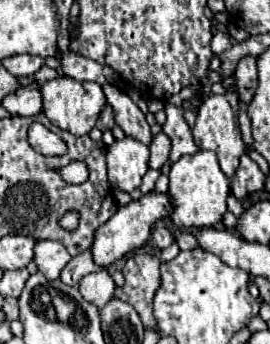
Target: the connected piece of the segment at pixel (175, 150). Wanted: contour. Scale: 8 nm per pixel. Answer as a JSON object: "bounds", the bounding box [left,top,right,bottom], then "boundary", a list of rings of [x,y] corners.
{"bounds":[162,102,200,162],"boundary":[[[166,102],[164,110],[166,110],[168,120],[164,122],[162,130],[164,130],[164,132],[168,134],[168,138],[172,140],[170,160],[176,162],[176,160],[180,160],[180,158],[186,156],[186,154],[196,154],[200,148],[196,146],[194,136],[192,136],[192,130],[190,130],[190,126],[188,126],[186,120],[184,120],[183,108]]]}

